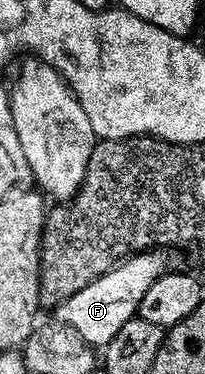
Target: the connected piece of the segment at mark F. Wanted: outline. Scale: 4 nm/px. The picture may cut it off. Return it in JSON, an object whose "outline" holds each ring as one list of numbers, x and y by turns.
{"outline":[[155,248,130,255,125,262,113,266,104,276,92,280,88,288,80,288,76,296,68,296,68,300,61,302,56,308,57,321,73,328,91,346,105,348,112,336,124,328,127,320,137,315,140,300,144,300,144,292,152,288,160,275,167,273,166,254,165,249]]}

